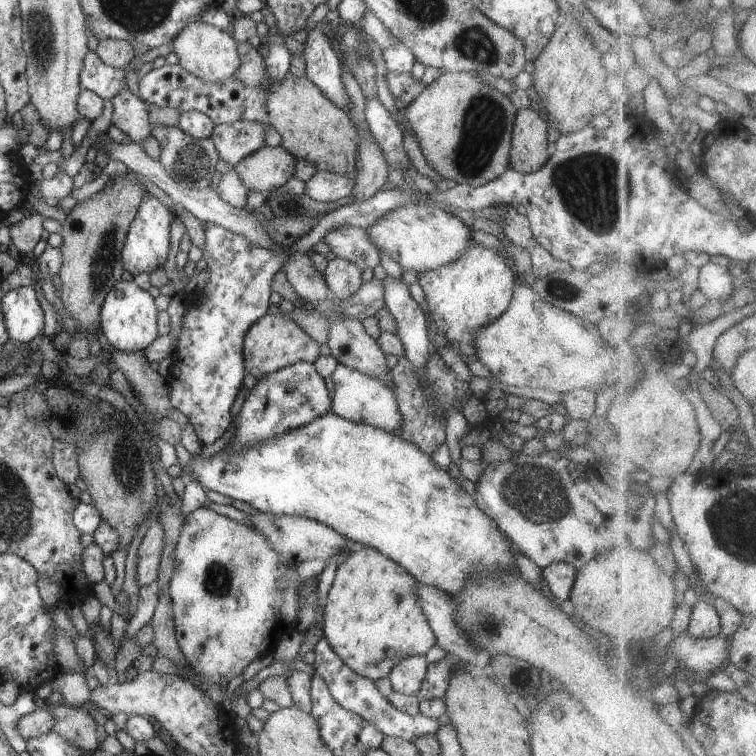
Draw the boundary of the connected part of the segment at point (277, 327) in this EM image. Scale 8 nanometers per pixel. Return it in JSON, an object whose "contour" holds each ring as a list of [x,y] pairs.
{"contour":[[[268,313],[259,318],[244,337],[244,366],[257,380],[297,362],[316,362],[320,355],[320,345],[308,336],[306,330],[291,320]]]}

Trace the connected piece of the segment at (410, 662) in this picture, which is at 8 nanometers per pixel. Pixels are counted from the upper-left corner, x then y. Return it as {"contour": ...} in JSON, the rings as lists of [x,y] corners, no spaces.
{"contour":[[[416,655],[401,660],[388,675],[393,690],[403,695],[415,695],[421,687],[428,665],[425,657]]]}

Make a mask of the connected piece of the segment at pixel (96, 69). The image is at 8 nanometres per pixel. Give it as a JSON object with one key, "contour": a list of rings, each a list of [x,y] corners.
{"contour":[[[88,51],[84,57],[80,80],[81,88],[92,91],[103,100],[112,100],[124,89],[128,68],[114,68],[104,64],[95,52]]]}

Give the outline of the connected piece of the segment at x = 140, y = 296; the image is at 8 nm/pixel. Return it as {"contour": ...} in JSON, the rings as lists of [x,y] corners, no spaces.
{"contour":[[[120,279],[103,300],[99,328],[106,336],[107,342],[116,350],[126,352],[142,352],[158,338],[158,324],[156,319],[158,310],[154,305],[154,298],[138,287],[134,281],[123,281]]]}

